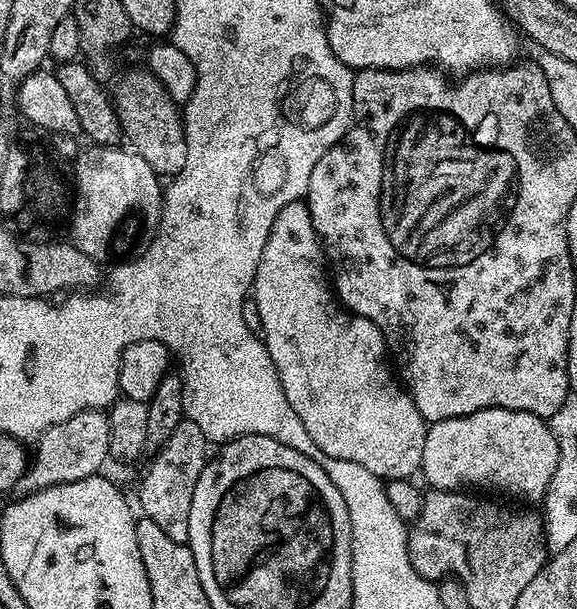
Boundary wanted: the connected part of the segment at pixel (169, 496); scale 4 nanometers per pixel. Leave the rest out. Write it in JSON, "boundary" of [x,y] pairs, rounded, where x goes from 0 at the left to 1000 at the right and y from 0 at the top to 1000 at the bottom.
{"boundary":[[[324,688],[308,695],[288,721],[288,727],[279,737],[269,739],[263,759],[256,764],[256,772],[250,777],[250,785],[243,790],[243,836],[248,847],[256,849],[302,892],[324,895],[329,878],[329,826],[336,826],[336,800],[343,800],[343,780],[350,780],[354,765],[364,755],[364,726],[355,718],[354,709]]]}

